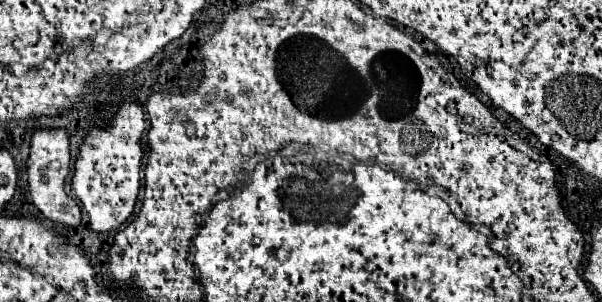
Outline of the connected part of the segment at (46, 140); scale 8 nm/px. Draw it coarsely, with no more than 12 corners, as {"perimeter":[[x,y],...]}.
{"perimeter":[[35,129],[29,193],[51,221],[75,227],[81,209],[65,191],[67,129]]}

